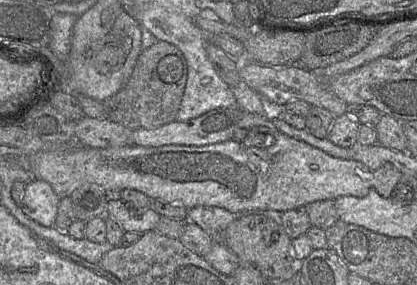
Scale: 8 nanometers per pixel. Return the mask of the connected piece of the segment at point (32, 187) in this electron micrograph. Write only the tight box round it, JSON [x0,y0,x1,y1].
[20,179,61,227]

